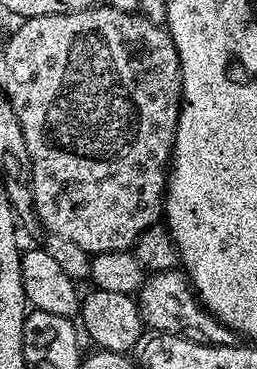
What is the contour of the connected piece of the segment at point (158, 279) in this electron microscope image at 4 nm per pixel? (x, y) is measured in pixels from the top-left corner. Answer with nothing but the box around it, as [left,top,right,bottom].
[138,268,241,346]

